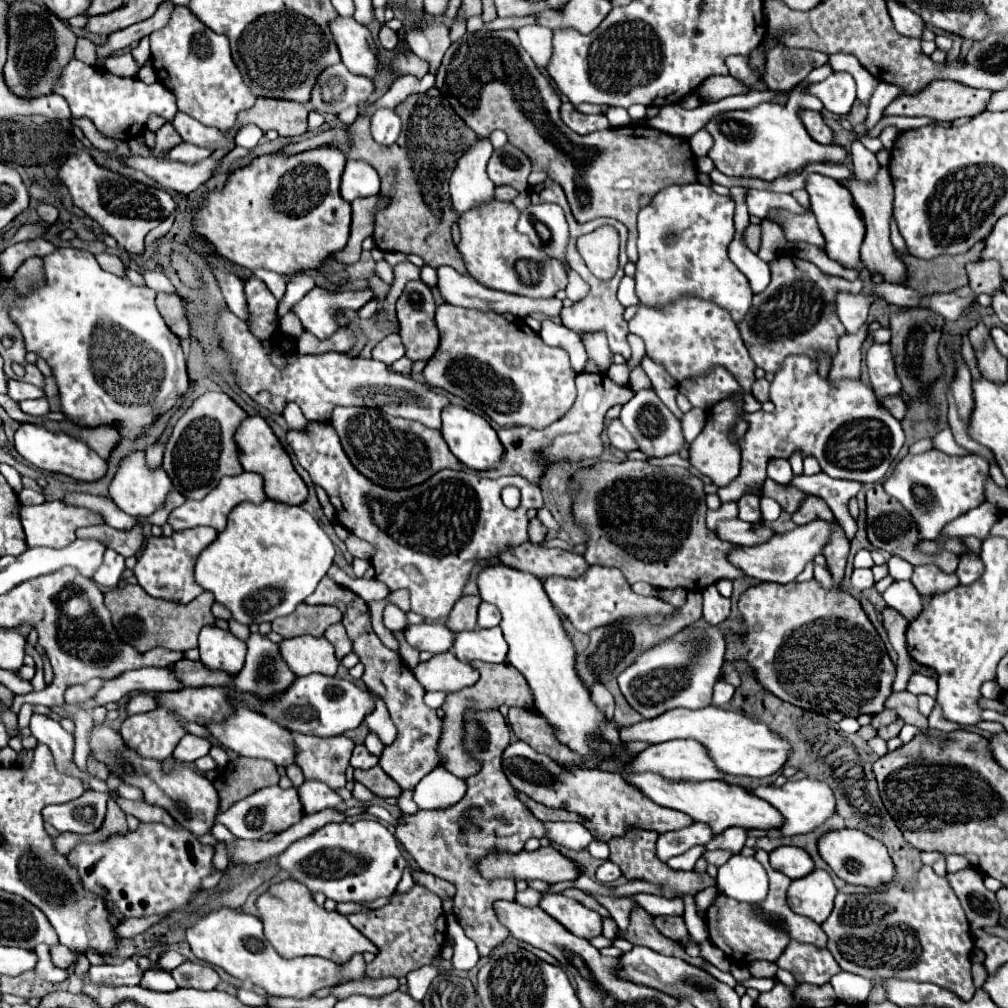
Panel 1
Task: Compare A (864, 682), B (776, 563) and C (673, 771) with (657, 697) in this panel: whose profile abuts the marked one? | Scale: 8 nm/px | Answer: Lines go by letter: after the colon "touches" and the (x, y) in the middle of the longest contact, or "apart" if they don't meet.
A: touches (725, 649)
B: apart
C: apart

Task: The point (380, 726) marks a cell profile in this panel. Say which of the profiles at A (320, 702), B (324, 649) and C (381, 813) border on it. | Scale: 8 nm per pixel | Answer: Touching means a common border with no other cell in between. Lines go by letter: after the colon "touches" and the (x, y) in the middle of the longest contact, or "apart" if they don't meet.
A: touches (372, 710)
B: apart
C: apart

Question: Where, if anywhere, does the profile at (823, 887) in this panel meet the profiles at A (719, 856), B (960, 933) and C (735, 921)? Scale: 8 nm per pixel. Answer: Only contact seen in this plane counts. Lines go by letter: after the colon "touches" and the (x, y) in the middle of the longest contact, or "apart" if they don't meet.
A: apart
B: touches (832, 908)
C: touches (798, 913)

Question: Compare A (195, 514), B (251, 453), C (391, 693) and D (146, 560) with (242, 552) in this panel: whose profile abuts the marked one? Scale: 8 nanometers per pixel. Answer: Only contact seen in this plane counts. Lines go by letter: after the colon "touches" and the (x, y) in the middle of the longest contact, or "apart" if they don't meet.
A: touches (237, 505)
B: touches (282, 502)
C: touches (315, 589)
D: touches (195, 563)

